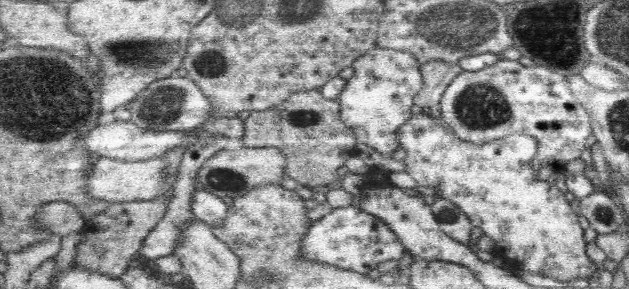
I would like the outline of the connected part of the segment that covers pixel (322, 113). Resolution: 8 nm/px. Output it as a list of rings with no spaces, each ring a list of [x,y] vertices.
[[[313,89],[290,94],[282,103],[277,106],[251,111],[249,118],[244,121],[245,135],[240,138],[240,147],[274,147],[279,149],[286,156],[286,167],[284,176],[297,180],[305,187],[326,186],[328,183],[338,179],[337,170],[345,166],[345,161],[357,153],[357,134],[349,129],[340,119],[338,99],[327,99],[321,90]]]

